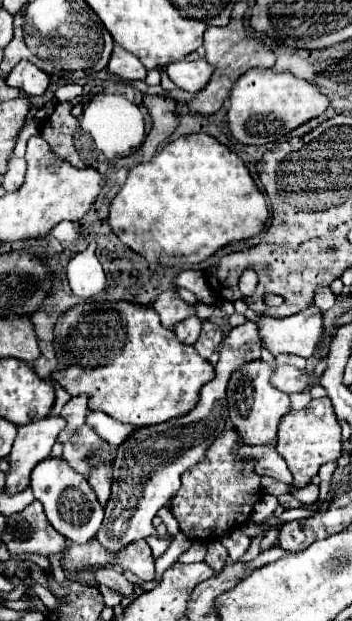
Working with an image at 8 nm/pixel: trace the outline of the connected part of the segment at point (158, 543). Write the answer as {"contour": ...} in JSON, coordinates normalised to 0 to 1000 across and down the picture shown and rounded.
{"contour":[[[418,865],[418,871],[423,871],[423,881],[435,884],[435,897],[440,900],[457,897],[474,887],[480,874],[486,874],[474,865]]]}

